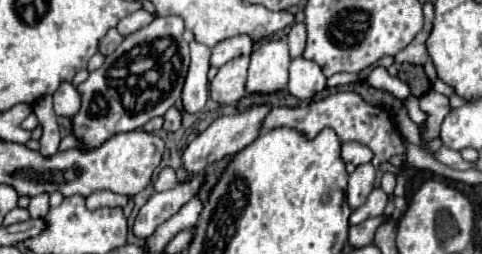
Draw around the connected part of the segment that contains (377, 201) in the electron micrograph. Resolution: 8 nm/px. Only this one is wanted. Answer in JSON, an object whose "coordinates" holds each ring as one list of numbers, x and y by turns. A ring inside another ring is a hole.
{"coordinates":[[375,188,375,190,369,194,367,202,351,214,349,224,361,224,361,222,363,222,363,220,367,220,367,218,381,216,381,214,383,214,383,210,385,210,387,200,389,200,389,196,387,196,381,188]]}

